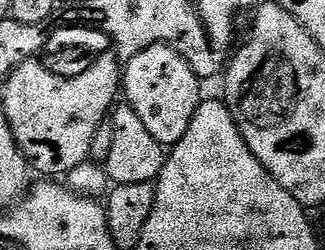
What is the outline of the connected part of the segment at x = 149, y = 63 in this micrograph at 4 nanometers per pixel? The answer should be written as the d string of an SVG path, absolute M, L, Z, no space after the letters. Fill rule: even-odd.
M154 43L144 44L142 48L132 51L131 56L121 68L121 92L126 104L135 111L137 118L141 118L145 130L153 134L159 143L164 146L173 146L187 128L191 121L191 114L195 111L197 95L195 96L195 84L197 77L168 44Z

